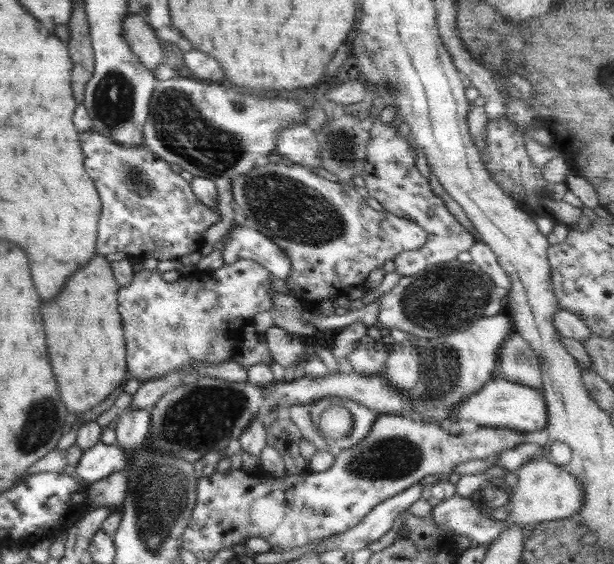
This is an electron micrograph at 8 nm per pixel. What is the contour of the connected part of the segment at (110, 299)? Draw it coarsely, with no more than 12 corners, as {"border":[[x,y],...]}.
{"border":[[95,254],[42,304],[70,419],[128,379],[120,287]]}

